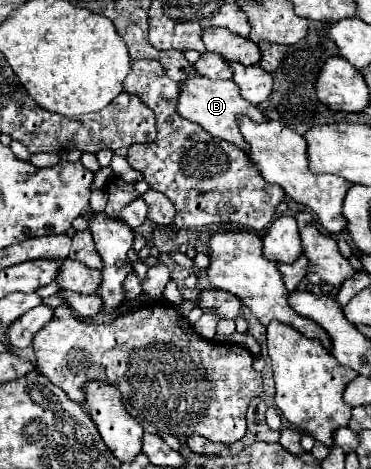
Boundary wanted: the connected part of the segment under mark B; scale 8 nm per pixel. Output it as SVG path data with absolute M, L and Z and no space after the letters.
M191 77L185 83L181 83L177 111L185 119L191 119L191 121L199 123L201 127L205 127L205 131L209 131L213 137L231 141L233 145L237 145L243 151L249 151L249 143L243 139L243 135L239 131L239 117L247 115L247 117L253 117L255 121L269 121L265 117L265 113L259 111L257 105L253 105L241 97L235 81L221 81L221 79L213 81L209 77Z

